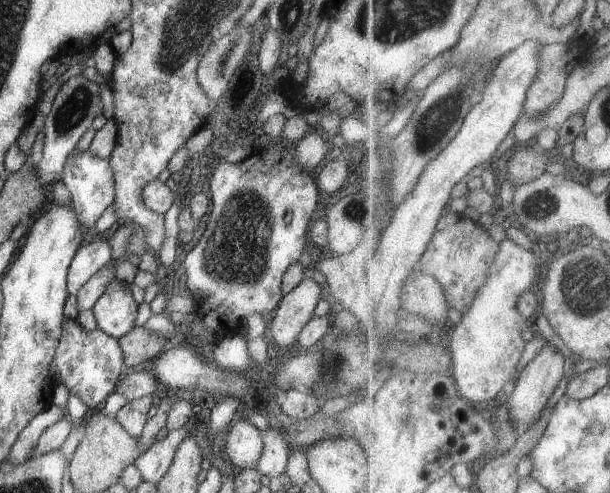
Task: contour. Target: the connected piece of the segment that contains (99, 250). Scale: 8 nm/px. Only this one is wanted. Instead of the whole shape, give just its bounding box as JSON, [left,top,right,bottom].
[67,238,113,294]

